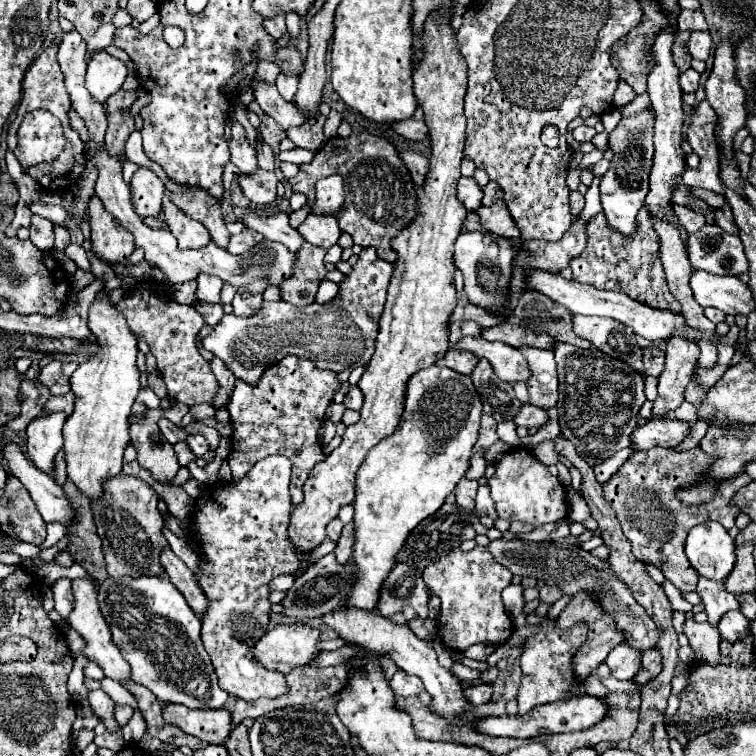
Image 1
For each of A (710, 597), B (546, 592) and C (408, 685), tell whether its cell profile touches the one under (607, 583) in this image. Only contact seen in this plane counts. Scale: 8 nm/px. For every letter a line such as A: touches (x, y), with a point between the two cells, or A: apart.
A: apart
B: touches (556, 588)
C: apart

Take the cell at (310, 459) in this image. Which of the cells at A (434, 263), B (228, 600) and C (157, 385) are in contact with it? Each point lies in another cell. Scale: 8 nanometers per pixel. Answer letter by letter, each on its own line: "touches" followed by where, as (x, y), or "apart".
A: touches (307, 479)
B: touches (290, 472)
C: apart

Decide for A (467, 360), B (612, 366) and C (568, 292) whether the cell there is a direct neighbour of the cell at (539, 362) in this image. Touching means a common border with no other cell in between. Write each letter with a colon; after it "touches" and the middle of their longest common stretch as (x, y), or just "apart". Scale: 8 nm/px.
A: apart
B: touches (557, 376)
C: apart

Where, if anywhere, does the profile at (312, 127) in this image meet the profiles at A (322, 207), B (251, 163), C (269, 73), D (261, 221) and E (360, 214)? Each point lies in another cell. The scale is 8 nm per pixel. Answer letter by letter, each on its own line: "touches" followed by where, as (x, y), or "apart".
A: apart
B: apart
C: apart
D: apart
E: touches (322, 146)

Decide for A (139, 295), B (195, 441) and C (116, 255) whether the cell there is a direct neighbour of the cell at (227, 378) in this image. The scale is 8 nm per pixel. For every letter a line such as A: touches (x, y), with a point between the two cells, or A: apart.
A: touches (217, 382)
B: apart
C: apart

